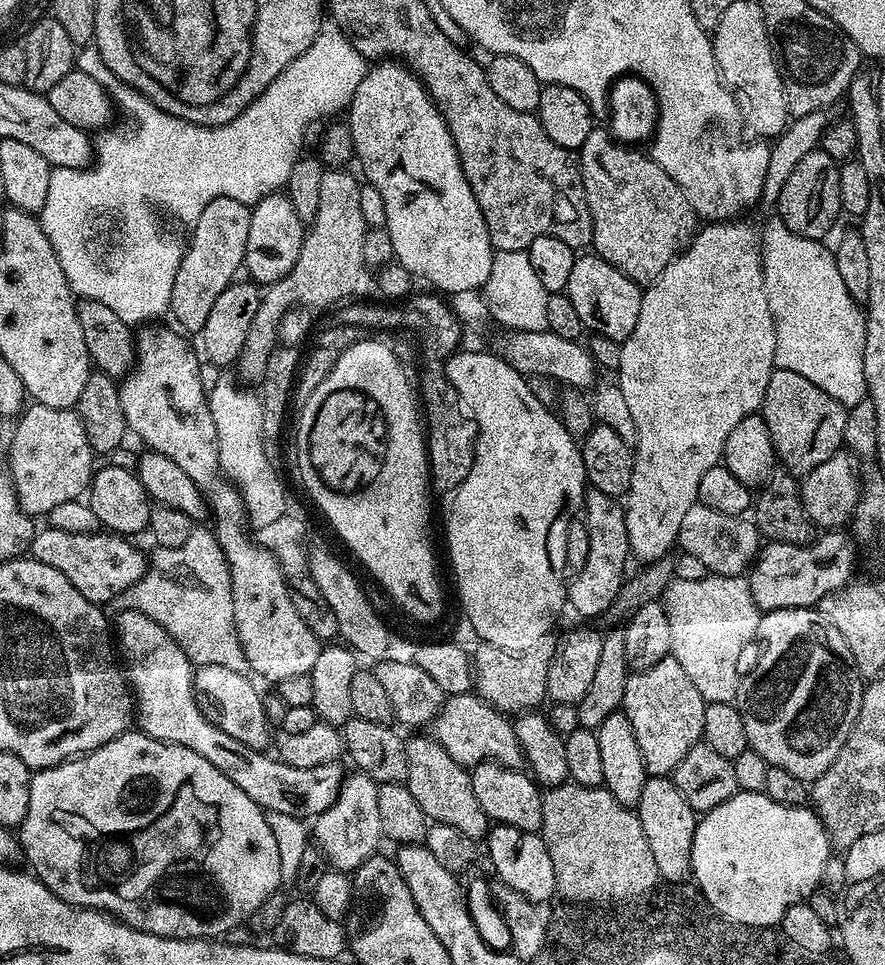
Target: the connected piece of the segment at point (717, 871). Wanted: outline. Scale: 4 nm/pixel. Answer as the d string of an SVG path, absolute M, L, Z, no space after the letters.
M737 790L722 806L714 806L714 810L699 817L692 847L691 879L720 916L736 924L767 928L779 925L790 906L805 903L821 887L822 870L826 870L826 862L833 852L828 832L811 807L784 806L764 791Z

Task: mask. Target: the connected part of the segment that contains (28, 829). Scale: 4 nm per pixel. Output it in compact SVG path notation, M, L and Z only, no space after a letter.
M141 730L123 732L98 750L69 758L62 764L55 764L53 768L33 771L30 782L30 810L26 810L26 818L20 823L18 841L23 859L28 859L27 867L58 899L65 900L76 908L95 908L98 912L107 912L109 916L115 916L134 930L158 934L162 938L206 940L223 937L228 934L224 932L238 927L239 924L243 925L252 912L258 910L258 906L262 906L262 902L266 902L266 898L282 884L278 846L274 842L274 834L270 834L268 817L263 808L194 750L156 740Z

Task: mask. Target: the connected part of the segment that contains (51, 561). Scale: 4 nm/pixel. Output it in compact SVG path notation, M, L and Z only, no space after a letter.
M47 526L41 527L32 540L30 549L31 559L42 562L46 566L54 566L58 574L63 574L68 581L86 597L90 603L108 606L108 603L125 595L128 588L134 586L144 573L148 571L149 557L143 556L135 548L133 541L127 536L117 536L116 533L107 530L97 530L90 533L70 534L70 530L58 530Z

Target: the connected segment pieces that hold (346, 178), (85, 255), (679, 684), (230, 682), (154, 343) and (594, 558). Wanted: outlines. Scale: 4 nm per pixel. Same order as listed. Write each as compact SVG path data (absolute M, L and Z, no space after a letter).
M343 167L326 170L322 174L318 214L314 214L311 224L307 225L298 262L294 262L286 278L263 289L258 314L254 314L254 323L246 333L246 346L242 346L238 361L241 381L260 382L263 379L267 359L278 347L278 326L288 308L303 306L313 310L328 310L347 301L353 295L351 292L359 286L360 275L366 272L362 238L366 238L369 229L366 218L362 218L360 185L361 181L355 180Z
M325 18L320 21L320 32L314 38L311 46L302 54L298 54L298 58L294 58L294 62L290 62L290 66L286 66L286 70L282 70L282 74L278 74L278 78L274 78L274 82L266 88L264 93L250 107L242 110L242 114L238 114L238 118L234 118L234 122L223 124L217 128L207 128L206 126L198 126L194 122L186 122L182 118L166 114L158 106L151 104L138 90L134 90L129 84L121 82L114 72L106 66L106 62L102 62L102 54L96 49L95 43L83 45L77 51L75 67L79 71L88 74L94 82L98 82L98 86L102 86L102 90L107 92L109 101L119 111L121 108L136 125L133 128L105 127L99 133L101 136L95 137L94 163L91 166L75 168L74 170L53 168L50 174L50 194L46 194L46 206L38 213L38 219L46 238L50 238L50 246L54 246L54 254L58 254L58 262L62 262L62 274L66 274L66 282L72 288L73 293L84 300L102 302L102 306L107 306L109 310L114 310L114 314L118 314L118 318L122 318L122 322L126 322L129 326L144 326L155 321L152 320L155 316L165 315L169 311L174 276L178 272L180 260L183 258L185 251L182 247L182 242L180 244L179 238L174 233L167 232L160 225L159 218L152 213L152 204L156 208L161 208L164 212L173 212L182 223L188 226L193 221L196 221L198 216L202 214L202 210L206 209L206 206L209 206L210 202L219 196L237 199L238 202L251 206L257 204L264 196L273 195L277 190L283 189L288 183L290 170L294 166L296 157L301 155L302 148L300 148L300 143L304 140L304 131L311 126L312 120L320 120L323 116L332 118L336 116L334 115L335 112L343 113L347 109L348 103L354 98L354 90L358 90L358 86L361 84L364 75L367 74L370 64L369 61L364 59L362 53L353 46L347 34L340 29L338 22L331 18Z
M663 656L654 666L631 673L626 682L626 694L622 710L626 718L630 718L630 726L634 726L634 738L638 738L638 750L642 750L642 762L649 776L671 776L678 762L686 758L686 750L701 743L703 732L704 699L698 694L694 682L686 675L686 670L671 656Z
M199 666L195 669L195 690L203 699L212 700L216 707L215 719L220 728L245 746L263 752L272 740L274 725L264 709L261 689L256 689L243 672L226 670L222 666Z
M144 326L135 333L136 363L133 364L131 372L118 384L122 398L122 414L126 414L128 431L144 443L145 449L166 454L166 458L171 458L204 495L211 519L216 519L214 531L218 545L222 548L222 554L229 564L233 590L233 622L236 623L236 633L242 642L242 650L248 659L249 669L253 673L256 671L262 679L269 682L294 678L294 674L309 674L320 653L321 641L316 639L310 626L306 626L306 622L298 618L298 610L294 610L294 602L290 602L288 580L274 553L258 544L251 535L247 536L250 525L246 501L239 487L226 475L220 462L218 430L214 430L214 418L210 414L206 380L204 384L203 378L200 377L201 357L195 347L192 349L183 340L185 337L175 327L172 327L173 329L152 327L156 326Z
M592 488L585 495L582 505L582 523L588 529L589 553L586 554L584 567L572 576L573 580L571 577L567 585L566 600L571 607L572 604L576 607L580 616L603 617L625 582L624 567L630 561L624 504L617 497L602 494L602 490Z

